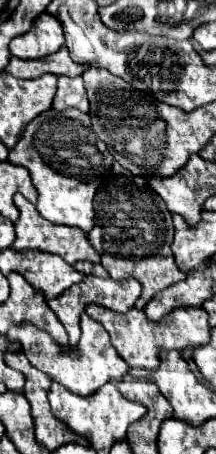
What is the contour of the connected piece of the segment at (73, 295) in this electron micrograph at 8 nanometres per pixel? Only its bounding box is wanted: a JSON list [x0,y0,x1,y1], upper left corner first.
[48,277,142,347]

